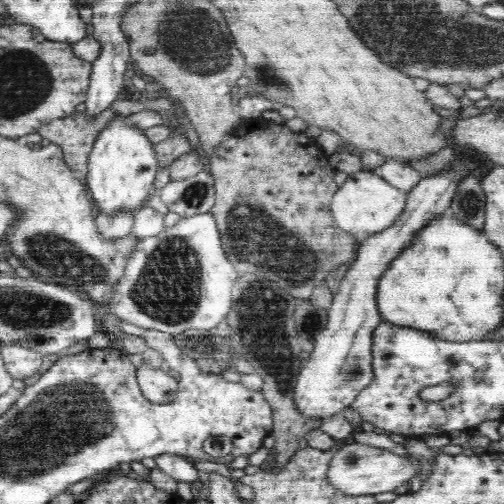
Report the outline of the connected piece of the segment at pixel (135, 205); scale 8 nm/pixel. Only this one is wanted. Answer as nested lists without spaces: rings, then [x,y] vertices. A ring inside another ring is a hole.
[[[117,114],[98,133],[87,158],[86,186],[90,189],[94,204],[98,206],[100,213],[112,214],[140,210],[143,200],[154,188],[154,178],[156,178],[158,164],[156,151],[152,149],[152,141],[144,133],[144,129],[139,129],[128,123],[126,118],[128,118],[128,115]]]

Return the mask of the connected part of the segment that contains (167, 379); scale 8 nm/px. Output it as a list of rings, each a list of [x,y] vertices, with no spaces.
[[[140,364],[136,369],[136,378],[142,394],[156,404],[168,404],[177,398],[179,381],[167,374],[167,368],[153,368]]]

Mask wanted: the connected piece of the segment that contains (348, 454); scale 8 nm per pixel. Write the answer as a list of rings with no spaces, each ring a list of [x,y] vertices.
[[[351,440],[342,444],[327,470],[327,481],[342,494],[352,496],[376,495],[394,491],[395,488],[409,481],[421,469],[418,459],[406,459],[393,451],[380,450],[374,446],[355,443]]]

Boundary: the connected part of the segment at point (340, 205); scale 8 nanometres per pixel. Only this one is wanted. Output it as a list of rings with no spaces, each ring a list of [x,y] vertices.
[[[370,170],[354,172],[352,175],[349,175],[346,181],[334,193],[331,200],[330,214],[333,215],[333,221],[337,228],[349,232],[351,235],[354,235],[354,238],[358,242],[361,242],[369,235],[382,232],[382,230],[386,230],[386,228],[392,226],[405,209],[406,198],[408,198],[407,192],[392,186],[384,178],[376,176]]]

